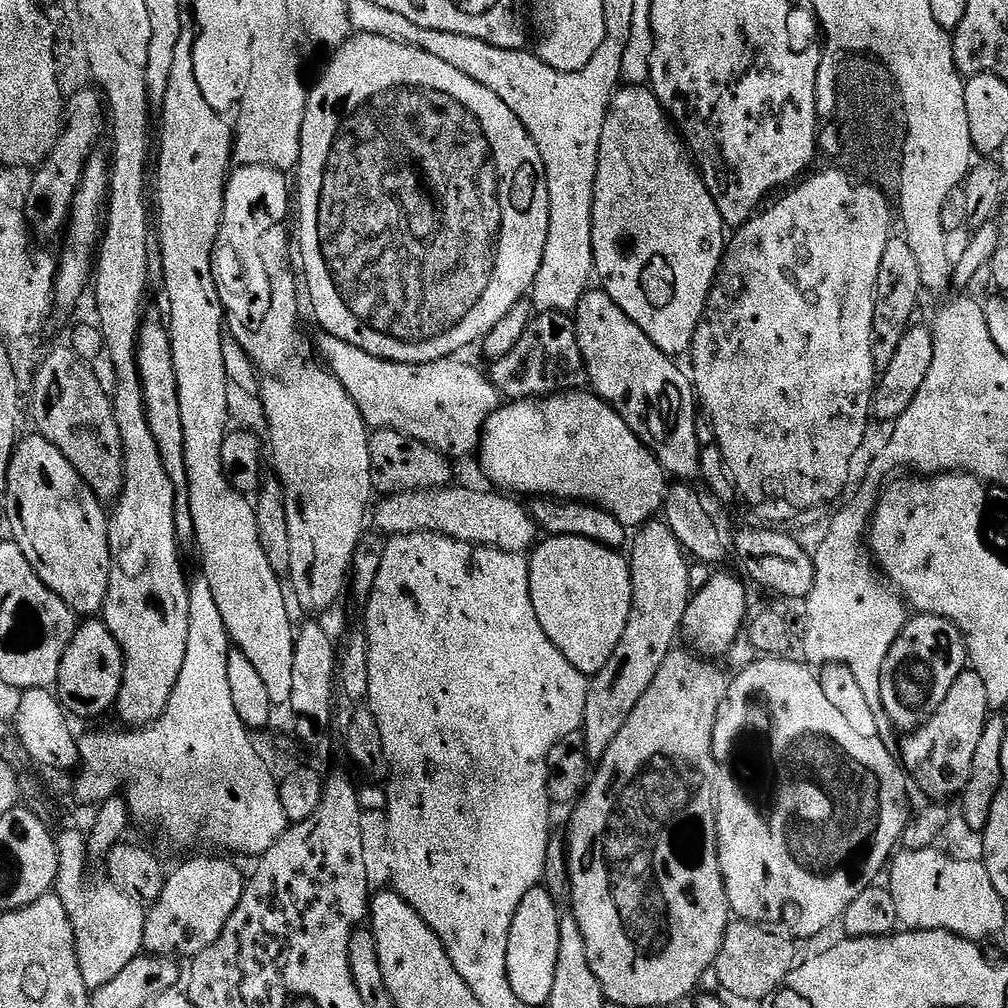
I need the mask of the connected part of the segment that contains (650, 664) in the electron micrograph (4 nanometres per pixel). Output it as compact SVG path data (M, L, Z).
M663 522L645 524L635 533L630 544L631 548L632 609L630 618L626 622L626 630L622 634L622 638L616 643L616 649L610 662L606 662L606 666L598 675L591 677L588 685L582 731L584 733L584 750L589 761L592 762L604 759L610 742L614 742L618 730L622 730L622 726L626 726L626 718L630 718L634 706L638 706L642 694L646 694L646 690L650 690L650 682L654 682L654 674L658 674L662 662L666 662L668 655L673 652L675 644L672 643L681 635L683 616L686 614L692 592L688 577L690 564L686 559L684 547L680 545L678 538L674 538L674 534L668 529L667 524Z

